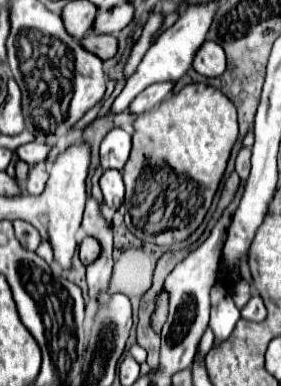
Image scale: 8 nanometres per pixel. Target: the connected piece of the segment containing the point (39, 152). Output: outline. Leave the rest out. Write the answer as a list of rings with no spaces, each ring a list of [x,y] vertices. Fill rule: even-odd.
[[[30,142],[30,144],[24,144],[24,146],[18,146],[16,148],[16,156],[20,160],[24,160],[26,164],[38,164],[38,162],[44,162],[46,156],[48,156],[48,146],[46,144],[38,144],[38,142]]]

